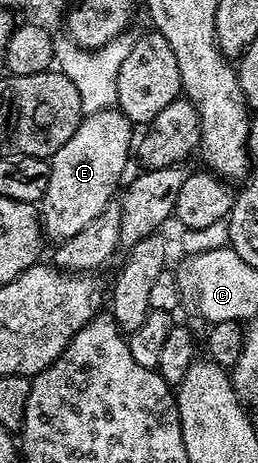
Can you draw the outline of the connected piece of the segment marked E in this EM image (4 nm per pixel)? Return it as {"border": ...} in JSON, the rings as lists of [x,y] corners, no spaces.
{"border":[[[117,108],[88,114],[77,132],[73,132],[50,158],[49,188],[45,188],[41,203],[41,225],[48,239],[55,238],[54,241],[60,243],[77,236],[81,228],[93,224],[113,202],[115,188],[125,172],[129,152],[133,150],[131,129],[133,124]]]}

